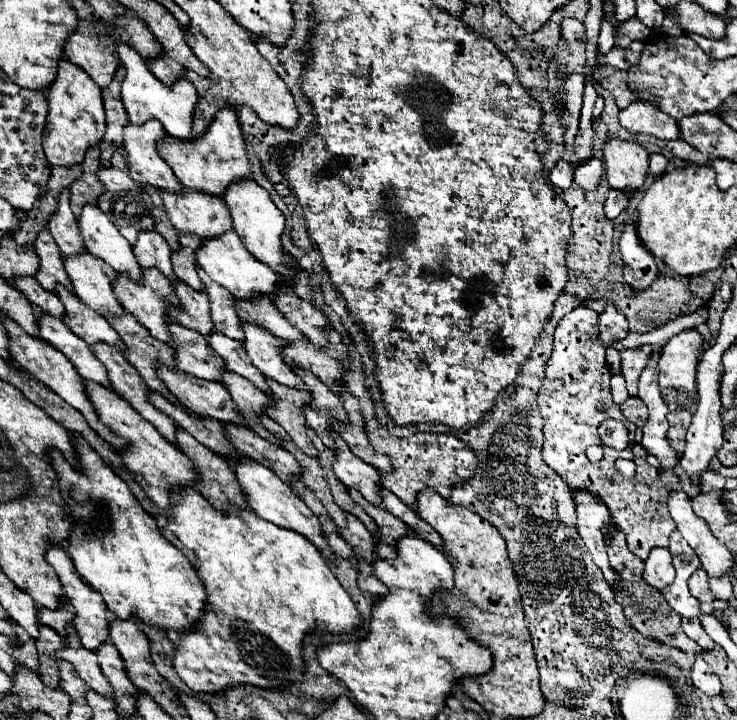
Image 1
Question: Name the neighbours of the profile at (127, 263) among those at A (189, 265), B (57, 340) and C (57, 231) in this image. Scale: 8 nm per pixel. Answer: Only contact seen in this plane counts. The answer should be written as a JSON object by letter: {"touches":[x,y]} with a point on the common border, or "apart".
{"A":"apart","B":"apart","C":{"touches":[81,234]}}

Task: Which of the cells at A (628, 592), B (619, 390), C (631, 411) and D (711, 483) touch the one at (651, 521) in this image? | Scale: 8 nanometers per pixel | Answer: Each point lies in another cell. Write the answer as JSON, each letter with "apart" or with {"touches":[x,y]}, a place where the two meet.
{"A":{"touches":[626,543]},"B":{"touches":[610,392]},"C":{"touches":[626,417]},"D":"apart"}

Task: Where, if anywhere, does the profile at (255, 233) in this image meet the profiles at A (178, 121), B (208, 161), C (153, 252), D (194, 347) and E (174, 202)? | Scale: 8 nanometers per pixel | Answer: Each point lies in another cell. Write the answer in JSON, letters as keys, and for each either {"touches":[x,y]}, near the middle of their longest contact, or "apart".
{"A":"apart","B":{"touches":[234,182]},"C":"apart","D":"apart","E":{"touches":[229,211]}}

